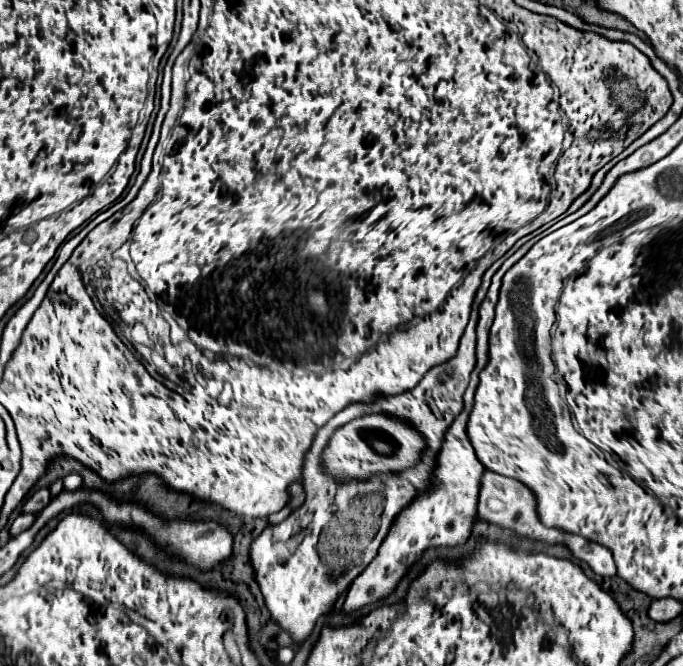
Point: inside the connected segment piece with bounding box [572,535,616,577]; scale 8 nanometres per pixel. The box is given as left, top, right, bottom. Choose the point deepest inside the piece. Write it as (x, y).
(600, 559)

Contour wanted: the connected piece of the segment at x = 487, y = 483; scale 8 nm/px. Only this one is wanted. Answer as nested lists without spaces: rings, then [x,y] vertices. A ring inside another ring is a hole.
[[[498,473],[484,475],[482,489],[480,489],[480,503],[478,503],[478,515],[480,519],[486,519],[488,523],[494,523],[502,529],[510,529],[512,533],[520,537],[530,537],[536,541],[542,541],[546,545],[568,545],[568,533],[560,529],[548,529],[542,525],[538,511],[536,511],[536,495],[520,481],[512,477],[504,477]]]

